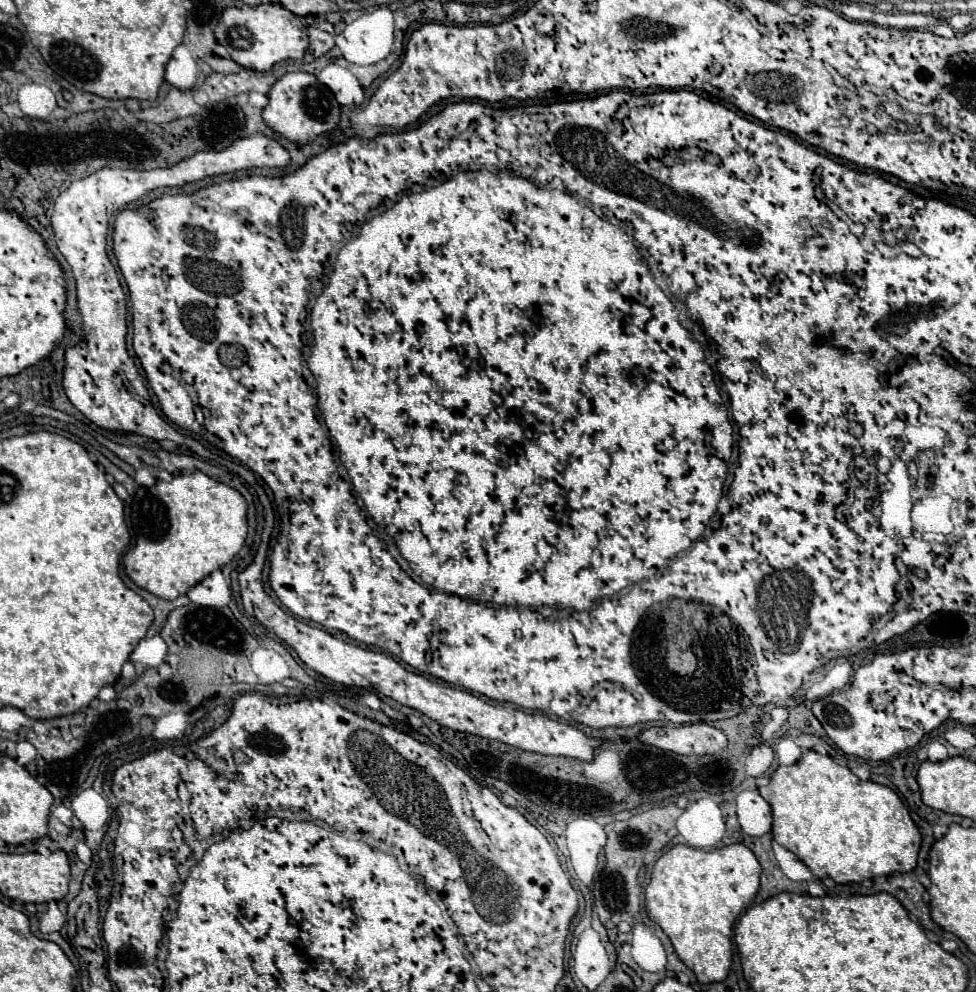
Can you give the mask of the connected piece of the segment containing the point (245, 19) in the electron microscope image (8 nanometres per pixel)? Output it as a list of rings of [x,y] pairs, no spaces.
[[[271,3],[225,9],[215,29],[215,37],[223,47],[227,47],[235,63],[253,71],[267,71],[285,59],[303,59],[303,55],[309,51],[309,37],[301,19],[291,11],[285,11],[285,7]]]

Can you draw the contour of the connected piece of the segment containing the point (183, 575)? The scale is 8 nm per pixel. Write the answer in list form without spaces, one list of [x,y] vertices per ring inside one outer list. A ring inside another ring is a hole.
[[[201,471],[175,475],[173,481],[157,481],[153,487],[139,487],[131,505],[131,531],[133,545],[123,555],[125,573],[149,593],[161,599],[177,599],[193,585],[203,581],[211,571],[231,563],[241,551],[247,537],[247,501],[245,497]]]

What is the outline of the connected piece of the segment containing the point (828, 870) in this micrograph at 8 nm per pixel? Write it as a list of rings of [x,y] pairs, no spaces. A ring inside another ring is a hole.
[[[805,751],[795,765],[777,767],[771,783],[759,787],[759,793],[773,809],[773,839],[793,851],[817,879],[829,877],[838,884],[861,883],[863,879],[910,872],[917,866],[921,833],[899,795],[879,783],[861,781],[849,767],[837,765],[827,755]]]

